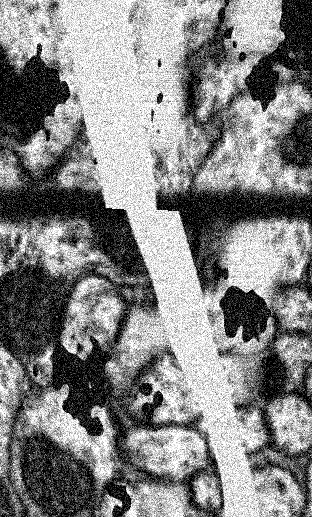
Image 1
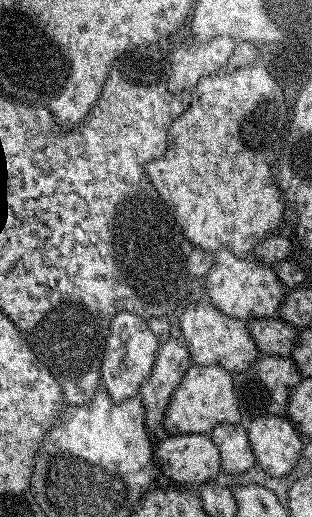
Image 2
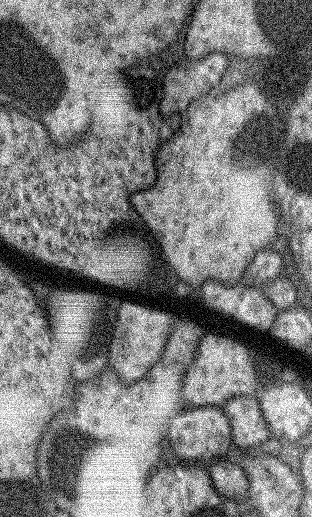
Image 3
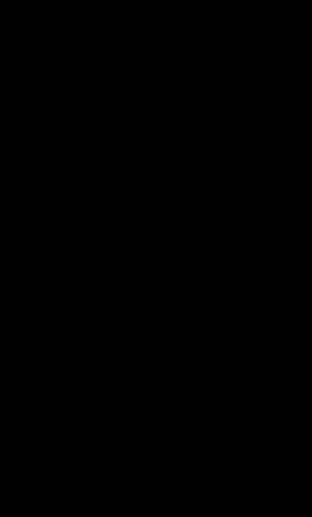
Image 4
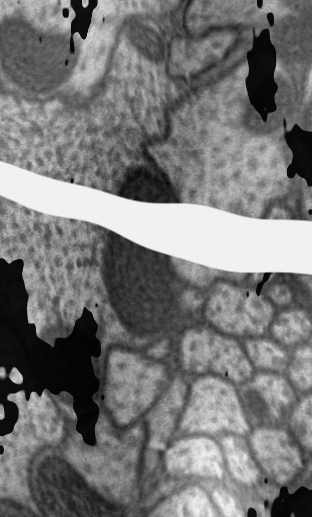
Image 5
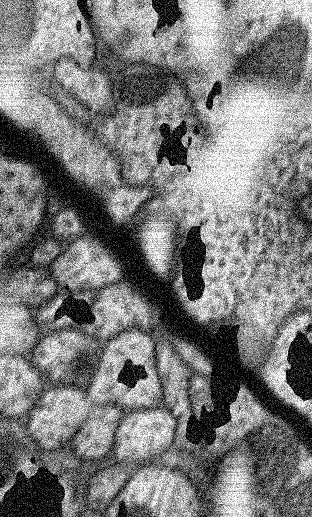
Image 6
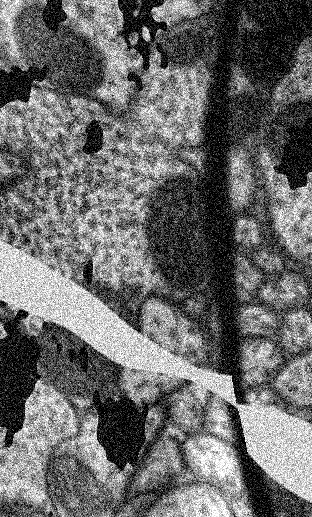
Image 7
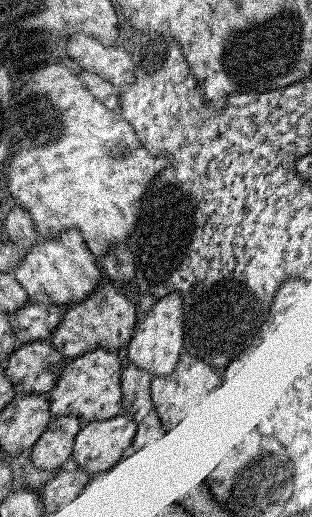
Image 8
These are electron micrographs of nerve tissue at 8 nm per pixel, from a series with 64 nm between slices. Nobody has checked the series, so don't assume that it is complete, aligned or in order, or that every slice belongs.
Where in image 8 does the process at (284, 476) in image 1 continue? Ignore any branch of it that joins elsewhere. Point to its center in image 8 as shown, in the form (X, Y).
(22, 509)

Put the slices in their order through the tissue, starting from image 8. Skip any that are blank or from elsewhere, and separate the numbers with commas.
8, 7, 6, 5, 3, 2, 1

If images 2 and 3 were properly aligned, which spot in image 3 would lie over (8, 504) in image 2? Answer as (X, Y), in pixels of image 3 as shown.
(13, 492)

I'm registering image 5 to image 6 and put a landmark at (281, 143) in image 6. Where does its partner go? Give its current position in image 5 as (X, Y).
(17, 120)

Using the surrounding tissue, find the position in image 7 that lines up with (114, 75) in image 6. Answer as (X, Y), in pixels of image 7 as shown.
(207, 31)

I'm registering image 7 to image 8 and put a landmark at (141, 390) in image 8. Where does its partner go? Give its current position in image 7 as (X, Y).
(181, 408)

